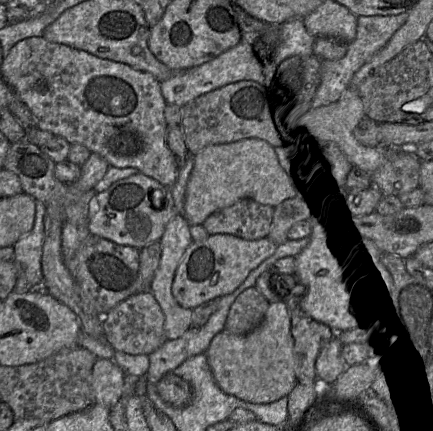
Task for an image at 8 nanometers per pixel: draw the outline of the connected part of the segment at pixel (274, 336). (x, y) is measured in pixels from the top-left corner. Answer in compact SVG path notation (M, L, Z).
M285 300L271 302L262 322L245 335L225 330L216 334L206 356L215 382L226 394L255 404L272 403L288 396L298 380L291 317Z

